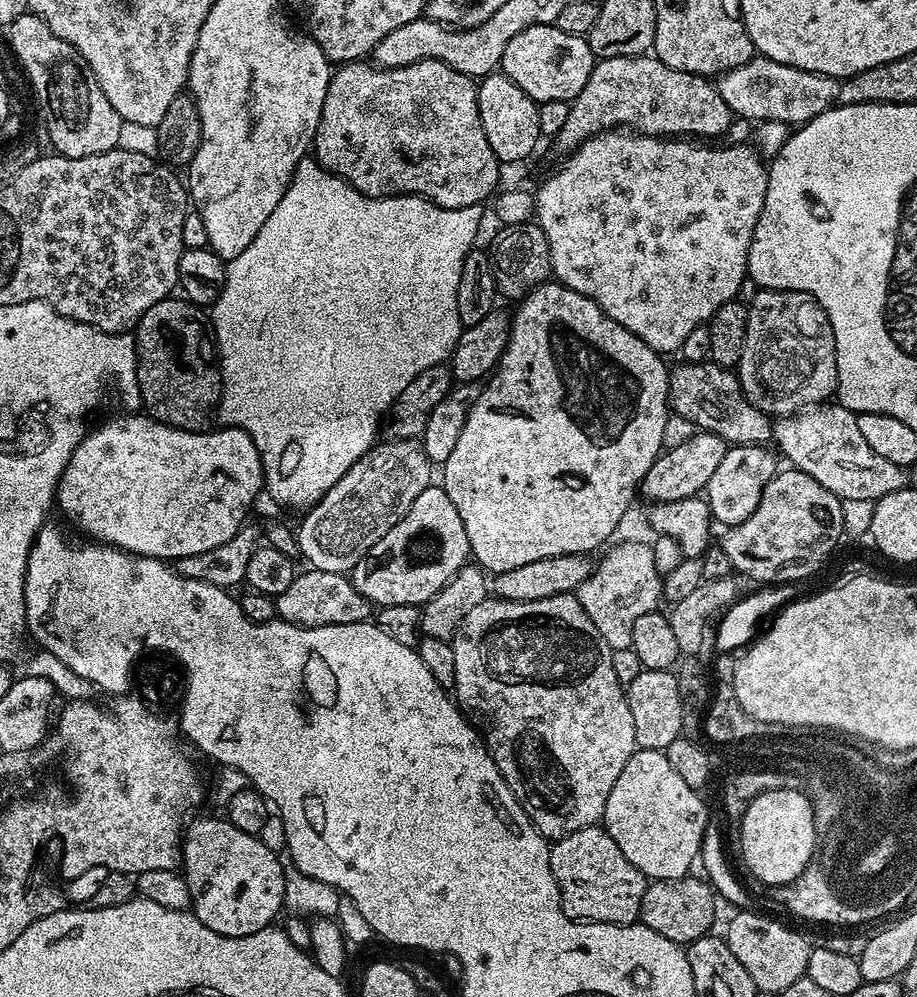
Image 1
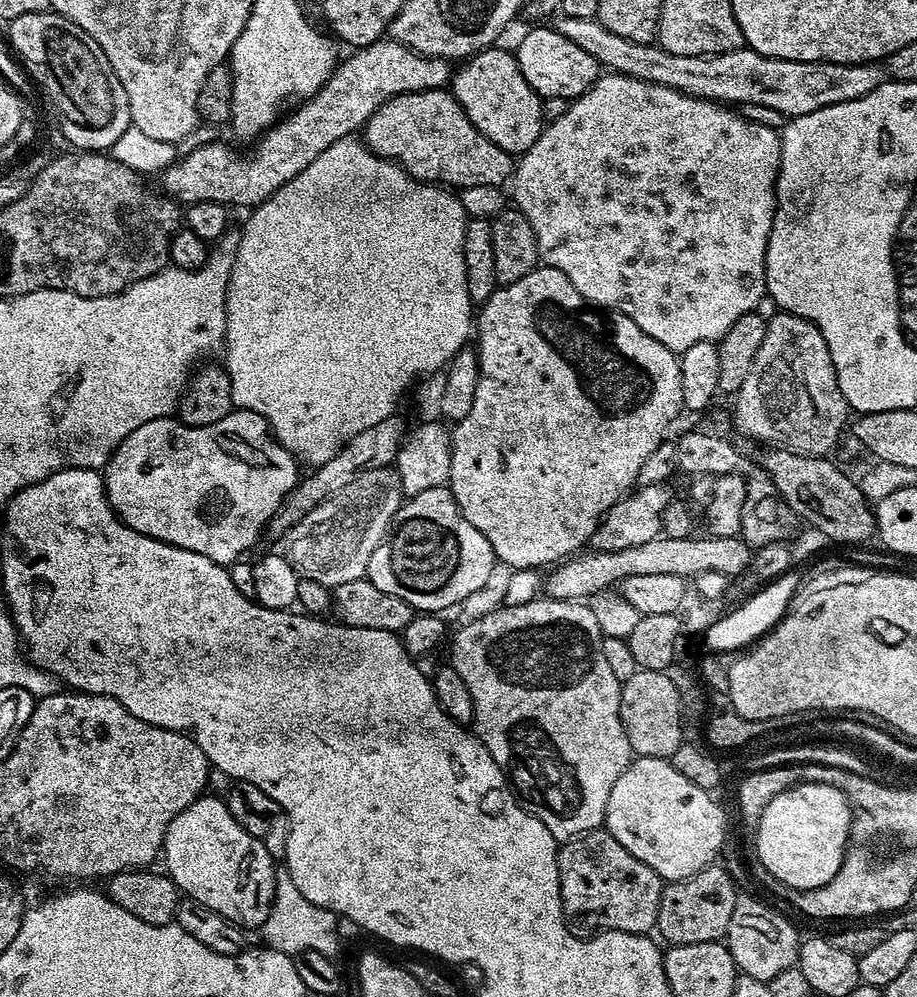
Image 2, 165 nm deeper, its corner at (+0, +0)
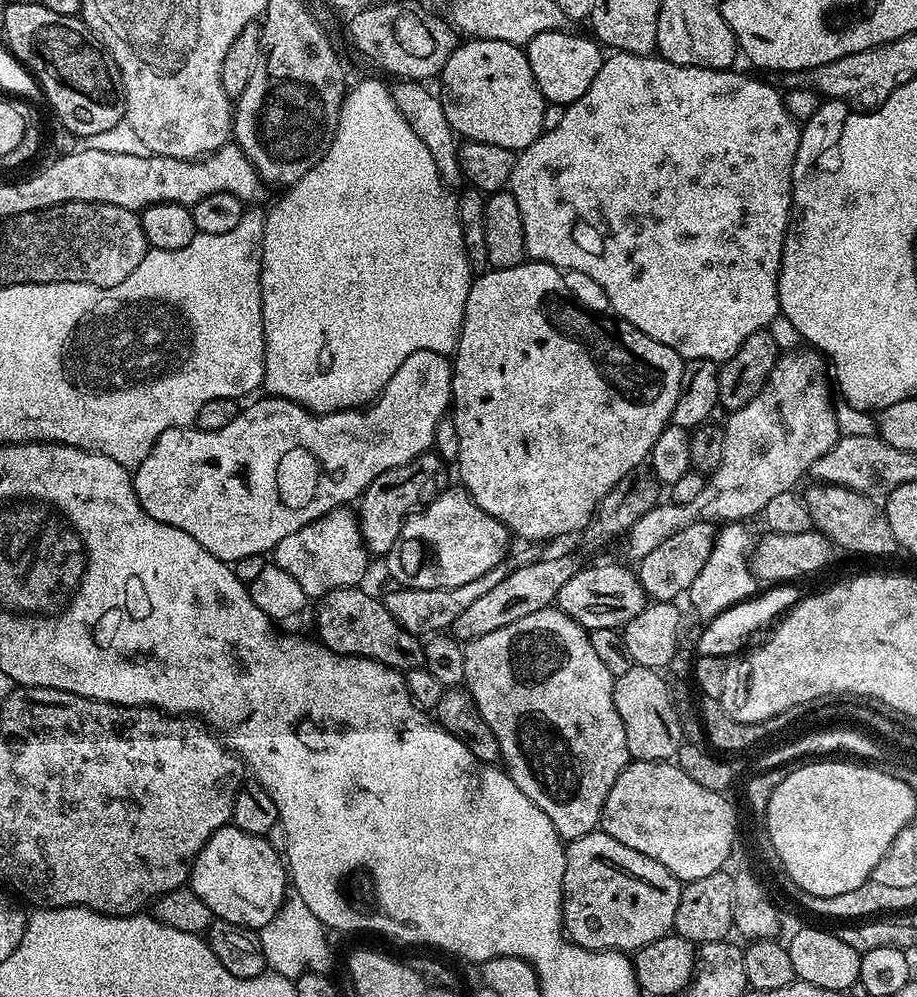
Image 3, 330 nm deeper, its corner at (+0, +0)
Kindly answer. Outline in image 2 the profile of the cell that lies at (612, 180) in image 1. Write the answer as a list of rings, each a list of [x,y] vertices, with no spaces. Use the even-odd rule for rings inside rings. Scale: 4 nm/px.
[[[617,72],[601,75],[591,88],[571,101],[562,118],[550,120],[540,131],[539,138],[515,161],[510,177],[510,196],[515,207],[530,222],[534,238],[538,238],[541,261],[547,267],[562,270],[570,278],[574,290],[582,294],[589,304],[610,312],[621,312],[630,318],[650,338],[662,342],[672,352],[684,352],[694,342],[707,340],[718,342],[742,318],[742,314],[754,312],[758,302],[766,294],[764,263],[768,235],[776,213],[776,175],[780,169],[780,132],[770,126],[758,126],[740,116],[739,111],[715,100],[702,100],[687,96],[670,86],[654,82],[642,82],[638,78],[623,76]]]

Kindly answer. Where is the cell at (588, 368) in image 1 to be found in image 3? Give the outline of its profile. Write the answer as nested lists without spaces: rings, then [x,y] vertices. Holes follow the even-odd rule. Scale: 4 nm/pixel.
[[[525,262],[518,266],[510,266],[509,268],[494,268],[484,270],[473,279],[470,286],[470,294],[466,298],[466,310],[464,311],[464,321],[462,322],[462,330],[460,331],[460,340],[456,344],[454,353],[454,367],[452,370],[452,402],[450,405],[450,416],[455,420],[458,430],[458,440],[461,443],[460,457],[458,459],[458,467],[460,466],[460,480],[465,492],[472,496],[472,501],[476,503],[482,510],[486,510],[495,520],[502,522],[508,527],[509,533],[513,537],[521,536],[524,542],[532,542],[528,540],[556,540],[559,536],[568,536],[571,532],[576,534],[583,533],[584,527],[592,521],[592,516],[596,512],[596,507],[602,502],[602,498],[611,490],[613,486],[622,478],[626,478],[626,474],[630,474],[630,470],[641,467],[651,457],[654,442],[658,442],[658,438],[662,434],[662,430],[672,424],[672,415],[674,414],[674,406],[680,397],[680,389],[684,386],[684,378],[686,375],[686,361],[682,359],[670,346],[662,346],[662,342],[654,342],[654,338],[650,338],[646,334],[642,334],[642,330],[638,330],[634,326],[630,326],[630,322],[621,320],[615,314],[607,314],[608,316],[599,316],[596,312],[591,312],[588,308],[583,308],[576,301],[576,296],[572,293],[570,285],[564,281],[565,273],[561,269],[555,268],[553,264],[541,264],[539,262]]]

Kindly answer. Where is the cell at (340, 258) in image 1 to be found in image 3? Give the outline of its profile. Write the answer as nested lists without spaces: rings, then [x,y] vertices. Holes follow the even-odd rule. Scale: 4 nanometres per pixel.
[[[364,80],[361,84],[356,84],[347,89],[344,105],[340,111],[340,121],[338,122],[338,130],[334,142],[330,146],[330,150],[326,150],[326,154],[322,158],[322,162],[318,162],[318,166],[314,166],[314,170],[310,170],[310,174],[302,174],[302,178],[298,183],[287,189],[282,200],[278,201],[264,217],[264,245],[262,246],[262,270],[260,271],[260,285],[262,286],[262,318],[264,319],[264,382],[263,387],[267,389],[273,396],[281,396],[287,400],[298,402],[302,407],[309,408],[312,412],[341,412],[347,408],[362,408],[372,403],[384,387],[390,382],[390,378],[394,378],[394,370],[398,370],[398,366],[402,366],[402,362],[406,362],[406,358],[410,358],[410,354],[414,354],[418,350],[434,350],[445,354],[455,353],[456,344],[460,340],[460,331],[462,330],[462,322],[464,321],[464,311],[466,310],[466,298],[470,294],[470,286],[474,279],[474,269],[468,260],[468,251],[466,250],[466,242],[464,241],[464,227],[460,221],[458,214],[458,196],[453,189],[443,184],[442,178],[439,177],[438,167],[434,164],[434,158],[431,157],[430,150],[422,142],[422,138],[418,136],[410,126],[410,122],[406,120],[402,113],[398,110],[398,106],[392,97],[391,87],[380,80]]]

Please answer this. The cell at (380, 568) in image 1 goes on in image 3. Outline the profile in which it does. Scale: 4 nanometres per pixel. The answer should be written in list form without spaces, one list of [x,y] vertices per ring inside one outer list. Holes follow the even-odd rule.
[[[449,486],[423,508],[409,516],[398,542],[386,557],[388,572],[397,585],[422,590],[463,586],[480,578],[509,555],[508,527],[472,501],[463,487]]]

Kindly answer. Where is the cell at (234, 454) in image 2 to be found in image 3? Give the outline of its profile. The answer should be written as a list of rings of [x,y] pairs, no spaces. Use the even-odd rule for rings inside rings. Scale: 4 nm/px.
[[[418,350],[414,354],[410,354],[410,358],[406,358],[406,362],[402,362],[402,366],[398,366],[398,370],[394,370],[394,378],[390,378],[384,391],[371,404],[362,408],[347,408],[341,412],[321,414],[312,412],[309,408],[304,408],[293,400],[268,394],[265,395],[265,400],[253,399],[251,401],[253,404],[245,412],[244,409],[237,411],[234,422],[230,422],[230,426],[222,426],[222,430],[204,432],[195,426],[168,428],[158,438],[158,442],[154,442],[150,454],[146,454],[146,458],[142,458],[142,462],[132,472],[134,494],[138,498],[142,510],[146,510],[146,514],[150,514],[150,518],[154,518],[158,522],[166,522],[166,526],[186,530],[186,534],[190,534],[190,538],[194,538],[194,542],[198,542],[198,546],[202,546],[210,554],[214,554],[214,558],[225,562],[235,562],[242,558],[250,558],[250,554],[264,556],[275,550],[278,542],[282,542],[282,538],[294,534],[294,530],[302,530],[302,526],[322,518],[334,508],[343,508],[359,501],[370,484],[391,468],[409,464],[414,458],[423,456],[425,452],[429,451],[435,442],[435,430],[438,422],[446,416],[452,402],[453,367],[453,361],[445,353]]]

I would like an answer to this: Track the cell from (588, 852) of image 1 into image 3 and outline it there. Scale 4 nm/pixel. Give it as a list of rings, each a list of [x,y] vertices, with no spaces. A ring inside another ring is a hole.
[[[602,830],[567,841],[564,849],[564,922],[563,931],[571,943],[592,952],[635,953],[636,949],[669,935],[673,931],[674,914],[678,914],[678,898],[682,881],[662,862],[622,846],[618,838],[610,838]]]

